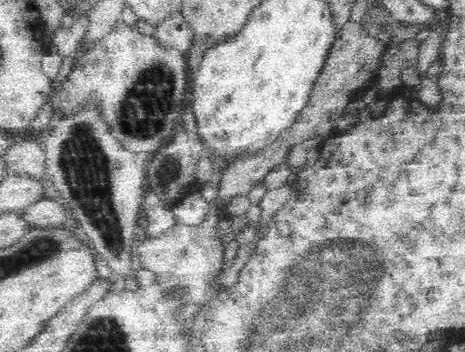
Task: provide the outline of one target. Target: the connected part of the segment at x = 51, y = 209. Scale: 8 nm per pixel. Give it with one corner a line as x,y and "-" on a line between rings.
48,197
28,205
26,209
18,212
18,216
26,221
28,229
64,226
70,223
63,205

